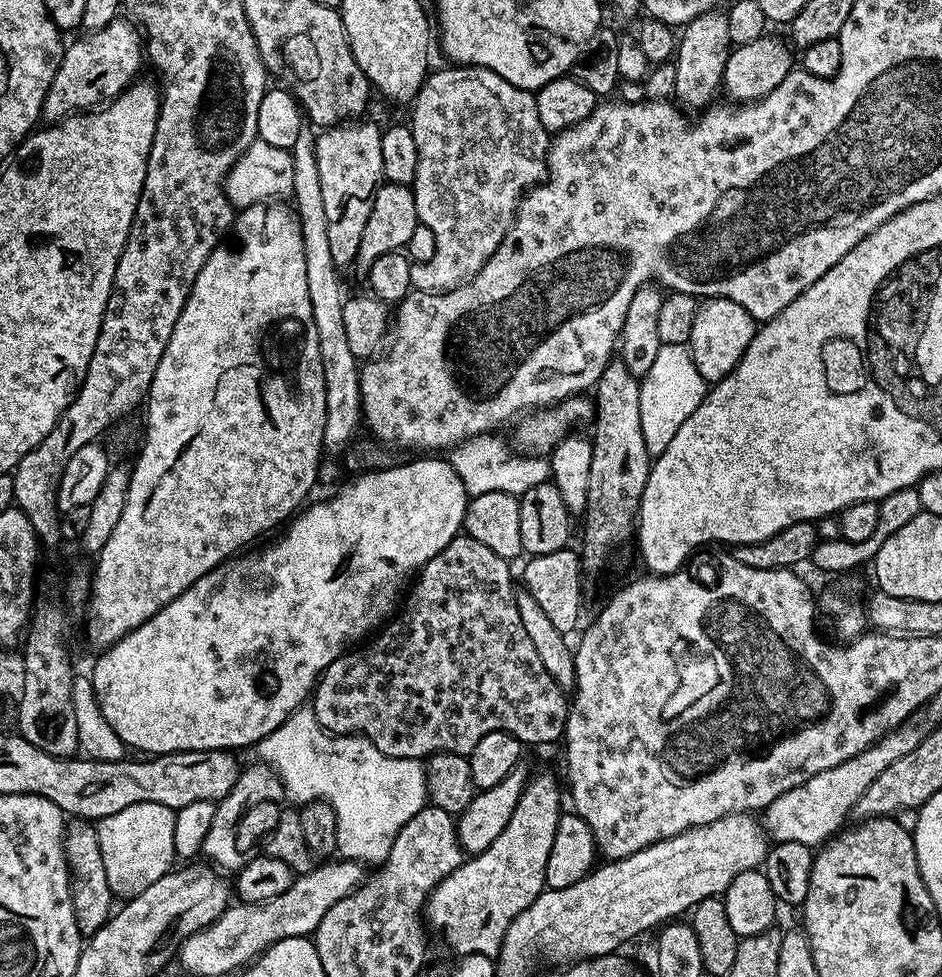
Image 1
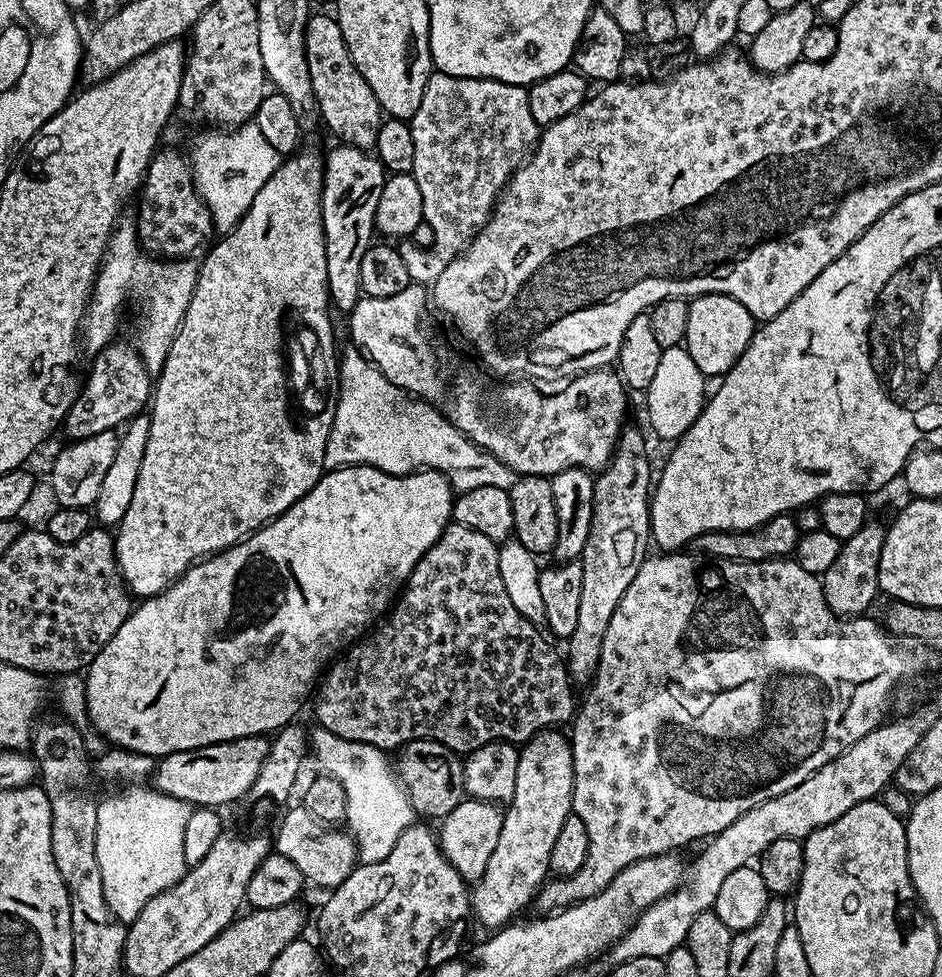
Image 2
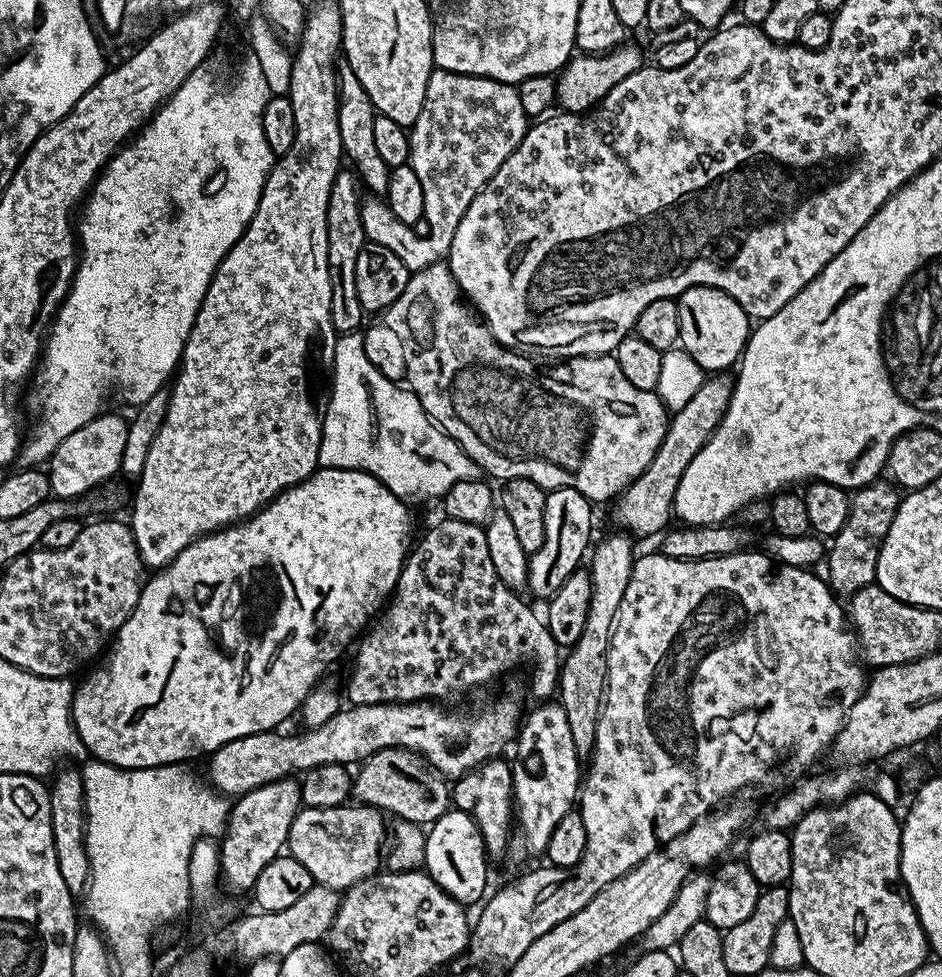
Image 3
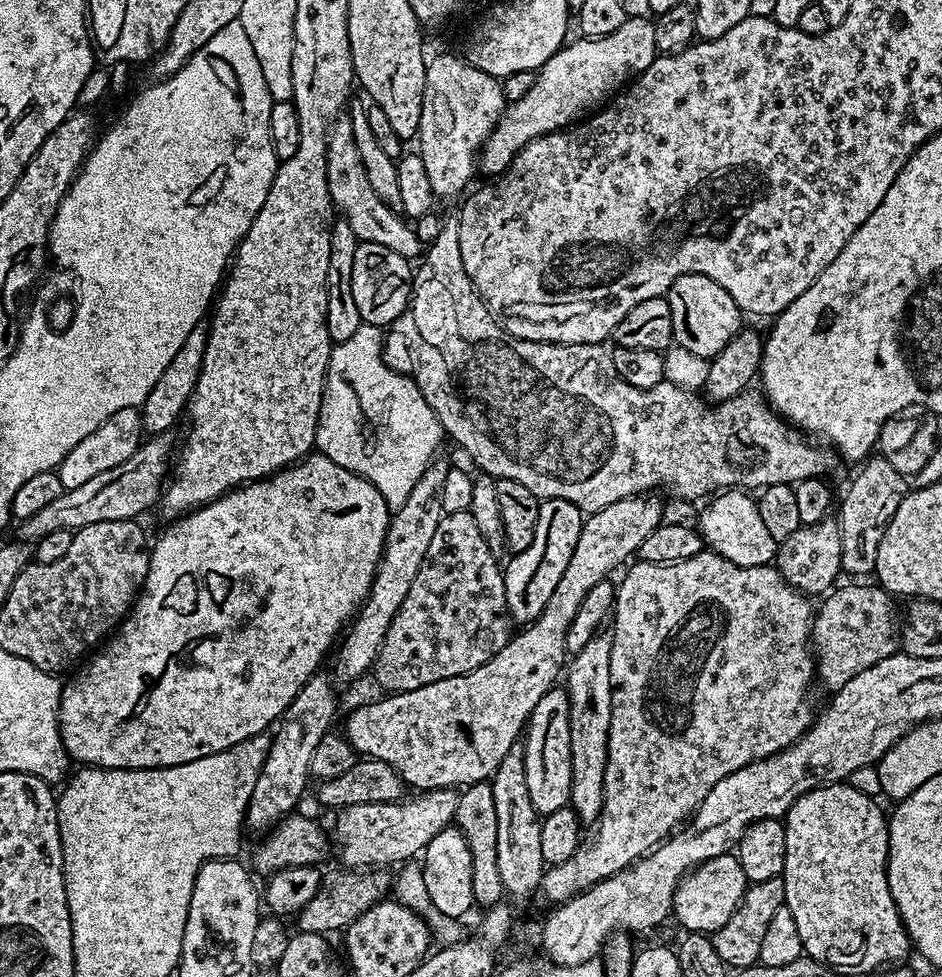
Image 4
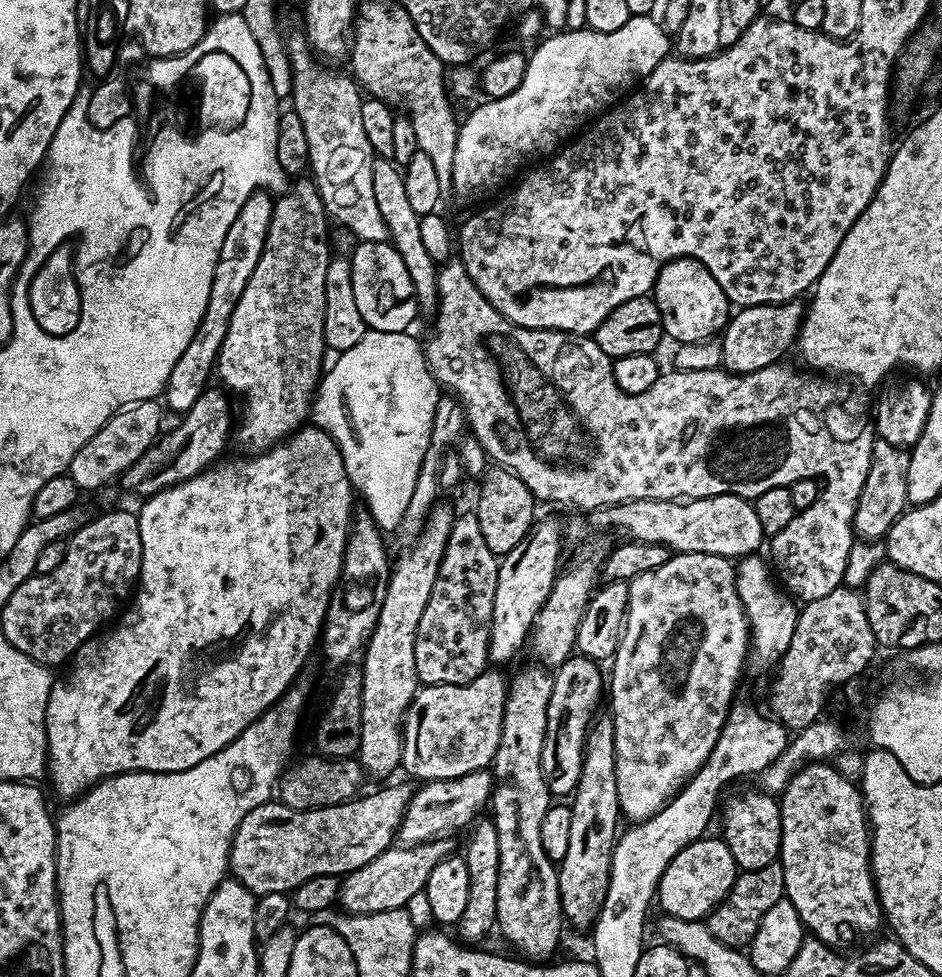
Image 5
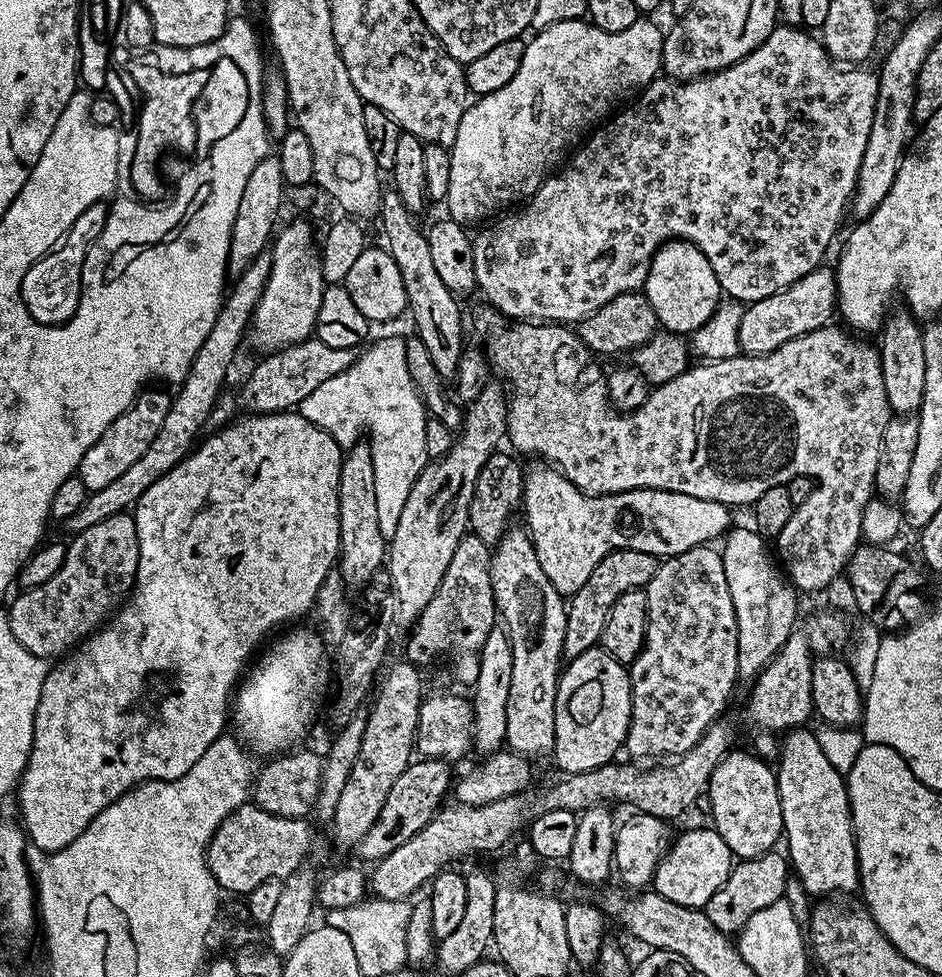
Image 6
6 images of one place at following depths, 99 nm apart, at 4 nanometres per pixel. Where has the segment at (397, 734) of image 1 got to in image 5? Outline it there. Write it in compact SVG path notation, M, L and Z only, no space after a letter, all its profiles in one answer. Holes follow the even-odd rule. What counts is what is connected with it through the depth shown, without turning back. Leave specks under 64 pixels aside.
M468 510L465 516L464 513L457 515L446 542L446 554L442 554L442 566L438 566L438 578L434 578L434 590L430 590L430 602L426 602L426 610L422 610L422 622L418 622L418 634L414 638L416 679L421 685L468 684L489 667L490 626L499 569L500 560L490 546L486 546L475 511Z

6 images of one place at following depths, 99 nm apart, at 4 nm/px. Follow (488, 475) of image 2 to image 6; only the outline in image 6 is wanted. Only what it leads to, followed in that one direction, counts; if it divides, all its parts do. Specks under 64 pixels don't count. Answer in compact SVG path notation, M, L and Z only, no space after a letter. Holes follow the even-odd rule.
M388 336L373 348L367 348L357 355L350 370L322 382L310 398L300 403L298 411L314 422L314 426L326 430L341 442L346 439L355 441L360 428L368 427L372 435L370 443L374 458L374 491L378 498L378 526L385 538L391 538L394 530L398 530L398 517L406 506L406 498L410 498L410 490L418 474L430 460L426 450L426 424L430 416L412 381L405 341Z

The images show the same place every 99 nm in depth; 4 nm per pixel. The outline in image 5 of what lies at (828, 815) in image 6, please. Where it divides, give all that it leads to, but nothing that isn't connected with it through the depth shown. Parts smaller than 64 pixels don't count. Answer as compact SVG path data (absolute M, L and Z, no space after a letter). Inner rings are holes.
M831 763L805 764L803 768L799 768L788 779L788 784L784 787L779 801L780 817L782 818L782 842L780 843L778 863L784 871L784 895L792 903L794 910L798 910L798 918L804 923L805 929L815 939L821 940L824 944L828 944L831 948L837 950L852 950L855 949L852 948L855 944L861 943L860 945L863 945L865 942L871 941L877 935L875 932L879 930L880 924L882 928L882 913L880 911L880 900L876 897L876 881L872 878L872 842L868 827L868 814L864 806L864 797L860 795L859 787L853 781L845 778Z

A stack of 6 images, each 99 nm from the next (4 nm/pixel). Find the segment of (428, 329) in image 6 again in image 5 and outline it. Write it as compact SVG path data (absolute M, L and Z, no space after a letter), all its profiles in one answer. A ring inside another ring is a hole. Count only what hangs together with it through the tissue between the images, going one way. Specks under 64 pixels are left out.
M376 158L373 162L373 182L375 203L386 224L388 240L402 254L402 262L406 262L406 270L410 274L410 282L416 287L416 303L421 313L435 313L438 307L436 294L436 274L438 263L426 252L425 243L421 239L421 217L414 214L412 205L406 195L406 182L401 165L391 158Z

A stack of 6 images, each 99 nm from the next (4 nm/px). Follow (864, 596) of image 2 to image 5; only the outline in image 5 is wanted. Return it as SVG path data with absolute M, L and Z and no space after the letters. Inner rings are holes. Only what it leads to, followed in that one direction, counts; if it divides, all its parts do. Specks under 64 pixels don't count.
M876 438L872 441L870 474L858 494L857 512L854 514L855 535L861 541L883 541L898 517L903 516L908 503L908 475L910 455L905 449L890 446L890 442Z

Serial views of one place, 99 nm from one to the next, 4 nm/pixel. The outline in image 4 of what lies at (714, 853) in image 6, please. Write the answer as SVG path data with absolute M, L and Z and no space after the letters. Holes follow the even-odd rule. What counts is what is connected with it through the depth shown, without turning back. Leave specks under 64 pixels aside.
M725 854L710 858L697 868L685 872L678 882L672 899L672 916L684 927L685 933L716 932L726 926L726 922L730 922L730 914L734 914L738 902L742 902L749 883L736 855Z

